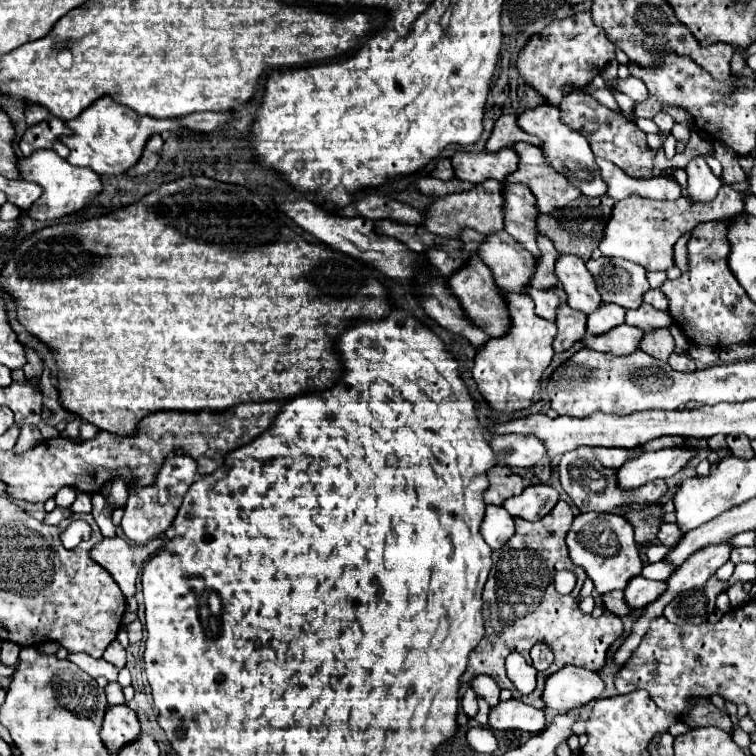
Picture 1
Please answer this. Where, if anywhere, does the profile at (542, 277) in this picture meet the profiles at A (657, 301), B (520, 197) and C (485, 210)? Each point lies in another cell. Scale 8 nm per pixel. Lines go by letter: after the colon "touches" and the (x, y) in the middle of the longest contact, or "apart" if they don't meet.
A: apart
B: touches (535, 244)
C: apart

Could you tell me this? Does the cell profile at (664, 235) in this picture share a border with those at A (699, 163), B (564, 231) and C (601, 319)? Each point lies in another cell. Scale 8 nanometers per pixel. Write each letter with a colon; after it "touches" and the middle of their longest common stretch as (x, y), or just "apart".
A: touches (703, 200)
B: touches (604, 225)
C: apart

